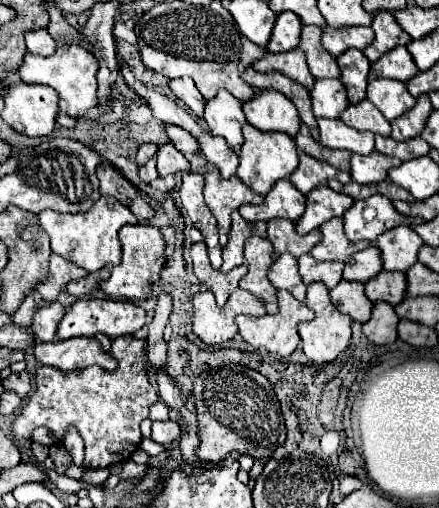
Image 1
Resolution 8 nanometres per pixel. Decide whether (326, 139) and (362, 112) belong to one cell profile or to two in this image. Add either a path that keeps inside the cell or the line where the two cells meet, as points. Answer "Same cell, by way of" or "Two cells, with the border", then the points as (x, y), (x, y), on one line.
Two cells, with the border (340, 118), (350, 128), (358, 129), (362, 132), (371, 132), (376, 134), (376, 136)

